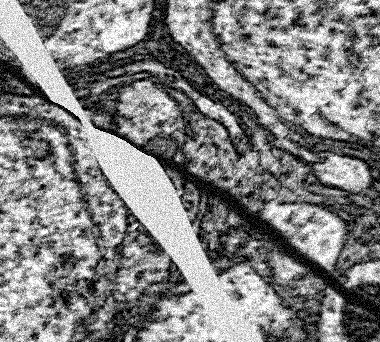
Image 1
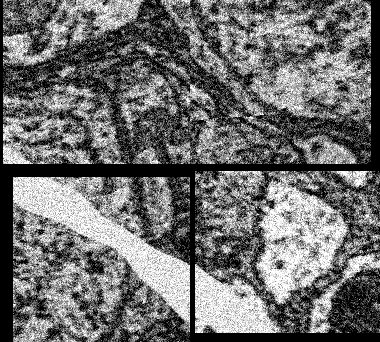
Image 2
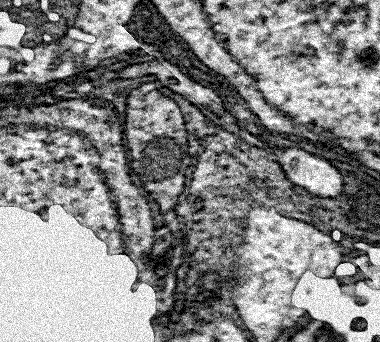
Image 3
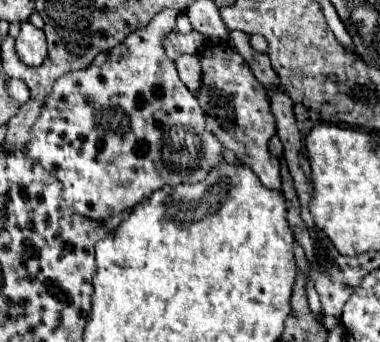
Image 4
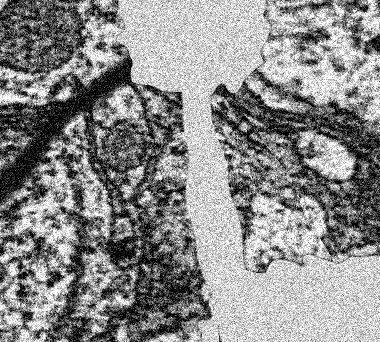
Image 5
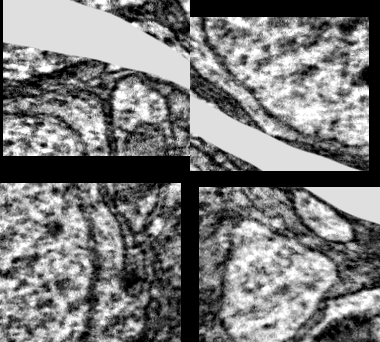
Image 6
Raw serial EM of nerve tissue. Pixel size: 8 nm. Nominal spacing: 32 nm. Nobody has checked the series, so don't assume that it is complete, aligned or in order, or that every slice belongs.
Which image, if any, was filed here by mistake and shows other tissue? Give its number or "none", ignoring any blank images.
4

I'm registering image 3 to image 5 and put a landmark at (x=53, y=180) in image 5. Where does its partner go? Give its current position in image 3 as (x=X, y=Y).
(x=91, y=199)

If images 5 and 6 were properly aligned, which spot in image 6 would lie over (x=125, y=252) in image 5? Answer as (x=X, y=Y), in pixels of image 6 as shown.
(x=137, y=279)

